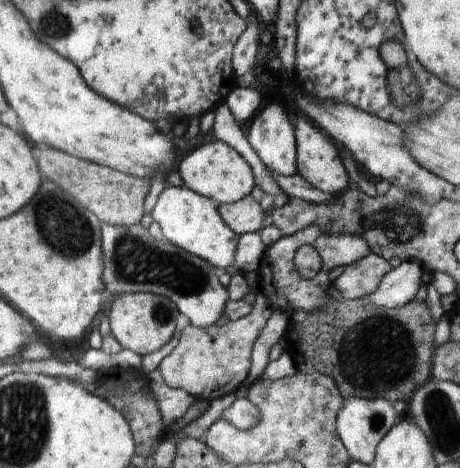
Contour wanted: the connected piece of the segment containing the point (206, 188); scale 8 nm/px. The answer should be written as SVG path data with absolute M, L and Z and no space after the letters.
M212 138L206 139L182 160L178 174L184 186L211 199L216 205L238 202L250 195L255 186L252 168L248 162L228 144Z

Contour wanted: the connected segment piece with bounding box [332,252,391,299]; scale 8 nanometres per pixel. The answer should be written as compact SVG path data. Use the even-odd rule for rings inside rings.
M371 252L358 262L346 265L332 283L345 299L367 299L390 269L385 258Z

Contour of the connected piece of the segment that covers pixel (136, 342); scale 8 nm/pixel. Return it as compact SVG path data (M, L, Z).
M145 292L122 293L113 299L109 311L111 334L122 349L144 356L162 348L172 338L178 314L177 306L165 296Z

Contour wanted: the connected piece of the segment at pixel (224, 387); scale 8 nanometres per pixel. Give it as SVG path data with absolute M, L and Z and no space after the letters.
M257 293L252 312L240 320L206 328L186 325L180 334L178 345L159 364L164 382L170 388L186 390L196 400L210 402L235 392L248 376L252 347L272 312L270 301L262 293Z

